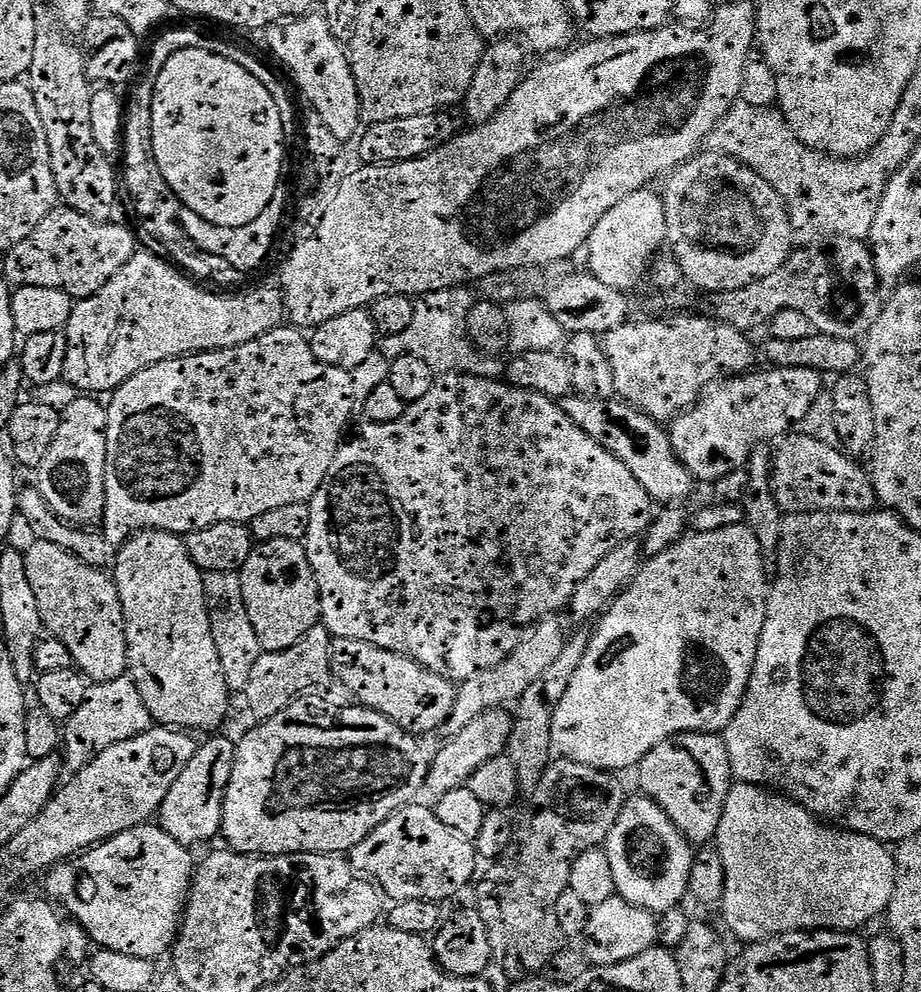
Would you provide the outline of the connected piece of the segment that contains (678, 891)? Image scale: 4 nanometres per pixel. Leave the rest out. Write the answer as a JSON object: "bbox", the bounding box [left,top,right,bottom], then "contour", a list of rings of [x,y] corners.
{"bbox":[606,795,694,914],"contour":[[[629,795],[625,799],[622,814],[618,814],[618,822],[614,822],[614,830],[610,830],[607,838],[606,851],[610,858],[610,870],[614,870],[617,896],[634,906],[645,908],[647,912],[663,914],[670,911],[680,899],[688,896],[694,848],[678,830],[678,826],[674,826],[662,806],[655,804],[649,796],[635,795]]]}

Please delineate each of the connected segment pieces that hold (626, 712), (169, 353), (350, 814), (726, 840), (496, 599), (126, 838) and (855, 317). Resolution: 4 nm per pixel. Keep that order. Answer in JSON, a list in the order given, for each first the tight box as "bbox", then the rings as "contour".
[{"bbox":[552,523,770,774],"contour":[[[747,523],[726,526],[725,529],[710,533],[693,531],[685,535],[674,546],[662,550],[662,554],[649,556],[641,563],[640,573],[632,579],[632,585],[621,596],[616,597],[611,608],[599,621],[600,629],[591,633],[586,658],[582,658],[582,666],[578,666],[578,674],[574,674],[574,682],[570,682],[570,690],[562,694],[562,702],[558,702],[558,710],[554,710],[552,723],[552,746],[563,759],[572,760],[576,764],[585,764],[591,768],[600,768],[604,772],[621,774],[627,768],[635,769],[662,742],[681,732],[723,733],[730,726],[734,714],[744,701],[748,683],[754,670],[754,662],[758,654],[758,642],[762,638],[762,626],[766,622],[766,606],[770,591],[770,572],[764,569],[766,553],[760,549],[758,538],[748,528]]]},{"bbox":[64,250,285,394],"contour":[[[138,250],[132,255],[130,262],[126,262],[126,266],[122,266],[122,270],[118,270],[118,274],[114,274],[114,278],[110,278],[110,282],[106,282],[106,286],[102,286],[102,290],[98,290],[98,294],[88,296],[84,300],[78,300],[73,303],[72,313],[68,319],[66,329],[68,349],[66,350],[64,379],[68,383],[73,384],[76,387],[77,393],[80,394],[100,394],[96,392],[111,394],[115,392],[118,386],[122,386],[122,382],[126,382],[134,374],[138,374],[138,370],[146,370],[146,366],[154,366],[158,362],[172,360],[175,356],[192,356],[195,352],[213,352],[214,350],[222,350],[223,348],[233,348],[246,342],[254,342],[254,338],[258,338],[267,332],[273,332],[274,329],[281,327],[285,323],[285,320],[284,294],[279,287],[252,288],[249,292],[238,293],[237,296],[219,296],[216,292],[203,292],[198,285],[191,284],[182,273],[175,272],[166,261],[159,260],[154,253]]]},{"bbox":[222,698,430,856],"contour":[[[299,698],[293,700],[280,713],[274,714],[269,720],[257,723],[254,727],[245,734],[244,737],[239,737],[236,745],[236,761],[234,762],[234,770],[230,774],[230,782],[226,790],[226,798],[224,799],[224,813],[222,814],[222,840],[225,840],[227,847],[233,852],[241,852],[247,856],[289,856],[290,854],[298,854],[299,852],[326,852],[329,854],[348,854],[351,853],[354,846],[358,846],[358,842],[362,842],[362,838],[366,838],[366,834],[370,834],[374,830],[378,830],[378,826],[382,826],[382,822],[386,822],[386,818],[390,818],[400,808],[407,808],[409,804],[417,799],[416,796],[420,791],[425,791],[428,782],[428,770],[430,767],[429,753],[424,753],[424,748],[419,739],[413,736],[411,732],[402,730],[394,722],[390,722],[390,718],[386,718],[382,714],[378,714],[374,710],[363,706],[353,706],[349,708],[334,708],[328,707],[323,702],[317,702],[315,699]]]},{"bbox":[714,783,896,942],"contour":[[[733,783],[728,792],[726,806],[722,810],[722,822],[716,831],[714,841],[716,853],[722,858],[722,866],[726,866],[726,894],[722,911],[728,928],[743,942],[755,942],[769,940],[771,936],[781,936],[787,932],[814,932],[817,930],[831,930],[833,932],[856,932],[863,924],[876,920],[885,915],[894,898],[894,886],[896,885],[896,857],[890,851],[889,845],[881,840],[875,840],[869,836],[863,836],[857,832],[847,831],[839,826],[829,826],[821,822],[811,812],[807,812],[801,804],[789,800],[787,796],[767,788],[761,788],[758,784]]]},{"bbox":[302,375,654,682],"contour":[[[441,375],[424,398],[405,407],[402,418],[385,424],[364,422],[353,440],[348,438],[341,443],[338,454],[334,454],[334,462],[330,462],[326,482],[322,482],[318,494],[307,503],[309,529],[302,541],[318,578],[320,623],[333,638],[370,642],[382,650],[408,656],[423,668],[453,682],[463,682],[471,675],[502,663],[518,646],[528,627],[545,617],[555,617],[559,608],[567,609],[574,590],[578,590],[578,582],[583,582],[614,546],[643,537],[654,519],[654,501],[638,478],[614,454],[584,433],[557,401],[537,392],[514,388],[503,379],[460,375]]]},{"bbox":[43,822,194,962],"contour":[[[145,822],[136,828],[131,828],[125,832],[118,833],[117,836],[110,837],[110,839],[105,840],[103,844],[98,844],[95,848],[87,849],[71,860],[65,860],[64,863],[57,864],[56,867],[48,869],[43,880],[45,879],[44,884],[48,887],[49,894],[47,893],[47,895],[51,897],[57,905],[64,904],[65,909],[63,908],[63,911],[65,913],[68,911],[69,914],[76,919],[73,921],[86,932],[93,945],[110,952],[130,954],[134,958],[142,958],[143,960],[156,962],[159,961],[159,956],[162,955],[164,951],[167,953],[177,941],[180,922],[188,903],[188,893],[192,890],[192,878],[194,875],[194,860],[192,864],[192,855],[193,853],[185,848],[183,844],[179,844],[174,838],[170,838],[170,834],[166,834],[163,828],[157,826],[155,823]]]},{"bbox":[711,236,882,341],"contour":[[[833,236],[811,246],[800,246],[774,274],[766,274],[742,290],[726,290],[711,297],[711,315],[745,334],[751,328],[767,325],[782,310],[799,310],[810,318],[817,333],[859,341],[867,337],[870,326],[878,322],[882,307],[882,281],[872,257],[872,249],[864,240]]]}]

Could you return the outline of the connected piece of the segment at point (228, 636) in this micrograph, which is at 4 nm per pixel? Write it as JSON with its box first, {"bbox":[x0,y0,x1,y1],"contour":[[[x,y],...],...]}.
{"bbox":[204,572,264,692],"contour":[[[207,572],[204,575],[204,590],[208,596],[211,630],[228,687],[231,691],[242,692],[250,680],[252,668],[264,651],[242,602],[240,576],[229,572]]]}

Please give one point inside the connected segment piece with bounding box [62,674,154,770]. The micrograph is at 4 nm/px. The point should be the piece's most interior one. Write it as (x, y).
(112, 712)

